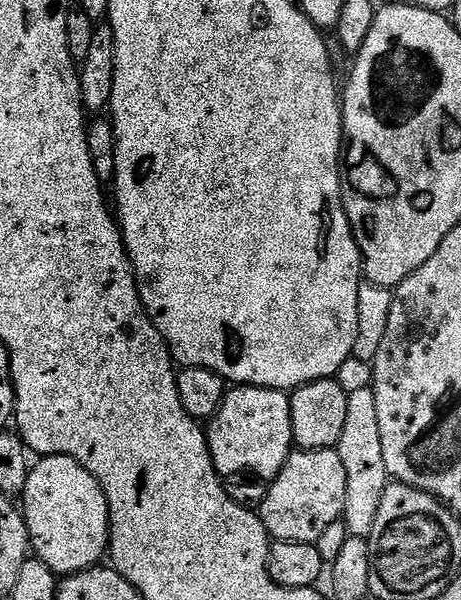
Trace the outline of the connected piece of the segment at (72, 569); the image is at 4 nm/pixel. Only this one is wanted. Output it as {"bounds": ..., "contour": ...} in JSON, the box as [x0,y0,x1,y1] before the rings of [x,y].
{"bounds":[19,455,109,575],"contour":[[[45,455],[41,461],[29,470],[27,487],[21,492],[19,508],[25,518],[25,526],[29,532],[31,553],[36,560],[47,563],[51,571],[58,575],[82,573],[84,569],[94,568],[100,557],[106,556],[109,548],[109,508],[107,495],[103,487],[73,457]]]}

